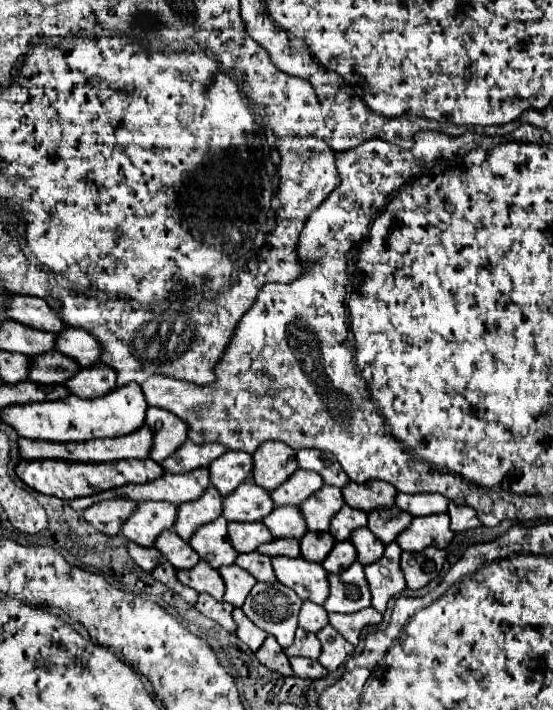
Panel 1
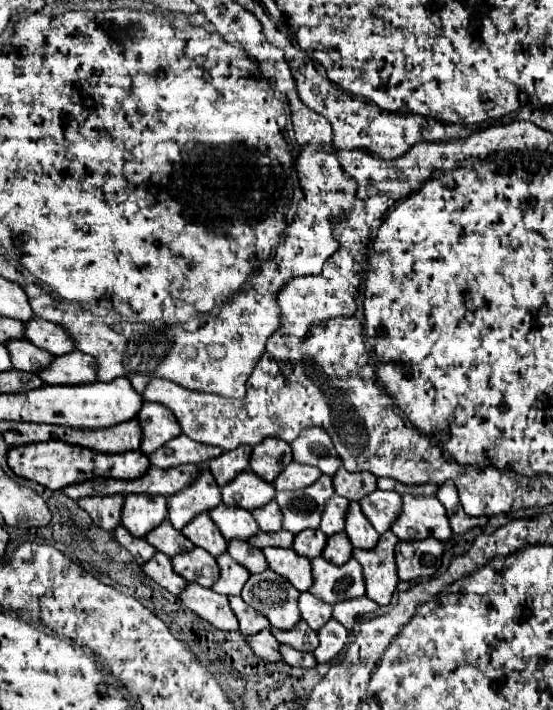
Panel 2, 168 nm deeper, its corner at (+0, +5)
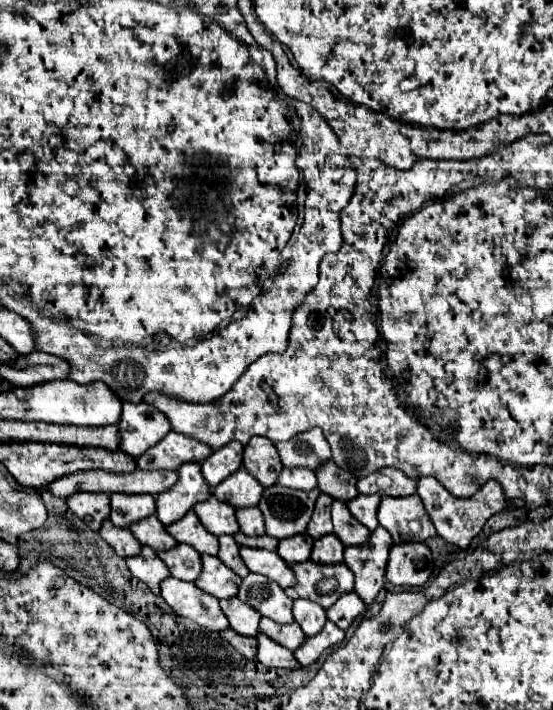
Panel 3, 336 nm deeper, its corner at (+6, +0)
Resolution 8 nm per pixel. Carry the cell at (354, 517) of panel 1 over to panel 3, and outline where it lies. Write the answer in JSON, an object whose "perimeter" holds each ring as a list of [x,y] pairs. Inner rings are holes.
{"perimeter":[[[319,494],[317,502],[315,502],[315,510],[311,516],[311,524],[307,526],[307,534],[311,534],[311,538],[321,538],[325,534],[333,532],[333,524],[331,524],[331,502],[333,498],[327,494]]]}

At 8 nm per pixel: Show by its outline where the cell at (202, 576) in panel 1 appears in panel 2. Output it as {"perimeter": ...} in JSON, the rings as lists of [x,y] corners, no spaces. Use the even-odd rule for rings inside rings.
{"perimeter":[[[195,547],[193,553],[177,555],[171,559],[173,569],[185,577],[189,583],[199,583],[201,587],[211,587],[219,577],[219,565],[215,557],[205,553],[205,549]]]}

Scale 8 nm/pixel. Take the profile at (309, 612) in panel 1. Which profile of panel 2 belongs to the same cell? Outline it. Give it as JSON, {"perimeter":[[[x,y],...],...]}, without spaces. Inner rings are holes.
{"perimeter":[[[301,593],[299,611],[301,617],[307,621],[307,625],[315,631],[319,631],[331,619],[331,605],[313,597],[311,593]]]}

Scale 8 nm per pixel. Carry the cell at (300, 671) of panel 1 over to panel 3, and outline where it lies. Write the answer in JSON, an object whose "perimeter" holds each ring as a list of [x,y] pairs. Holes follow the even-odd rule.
{"perimeter":[[[263,632],[257,634],[257,660],[269,668],[299,668],[299,662],[295,662],[293,652],[283,648]]]}

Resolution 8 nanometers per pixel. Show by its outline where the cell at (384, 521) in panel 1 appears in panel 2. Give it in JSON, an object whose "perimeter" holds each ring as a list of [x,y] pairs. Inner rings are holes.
{"perimeter":[[[379,489],[359,501],[361,511],[371,521],[371,525],[375,527],[375,531],[379,535],[393,527],[393,523],[401,515],[401,503],[403,503],[401,495],[389,493],[389,491],[379,491]]]}

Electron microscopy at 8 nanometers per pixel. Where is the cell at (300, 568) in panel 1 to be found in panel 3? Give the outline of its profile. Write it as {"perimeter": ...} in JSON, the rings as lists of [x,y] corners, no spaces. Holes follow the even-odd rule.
{"perimeter":[[[241,548],[239,554],[241,554],[245,566],[251,572],[263,574],[263,576],[275,580],[281,588],[287,588],[287,586],[295,584],[295,576],[291,574],[291,568],[277,556],[277,552],[255,550],[255,548]]]}

